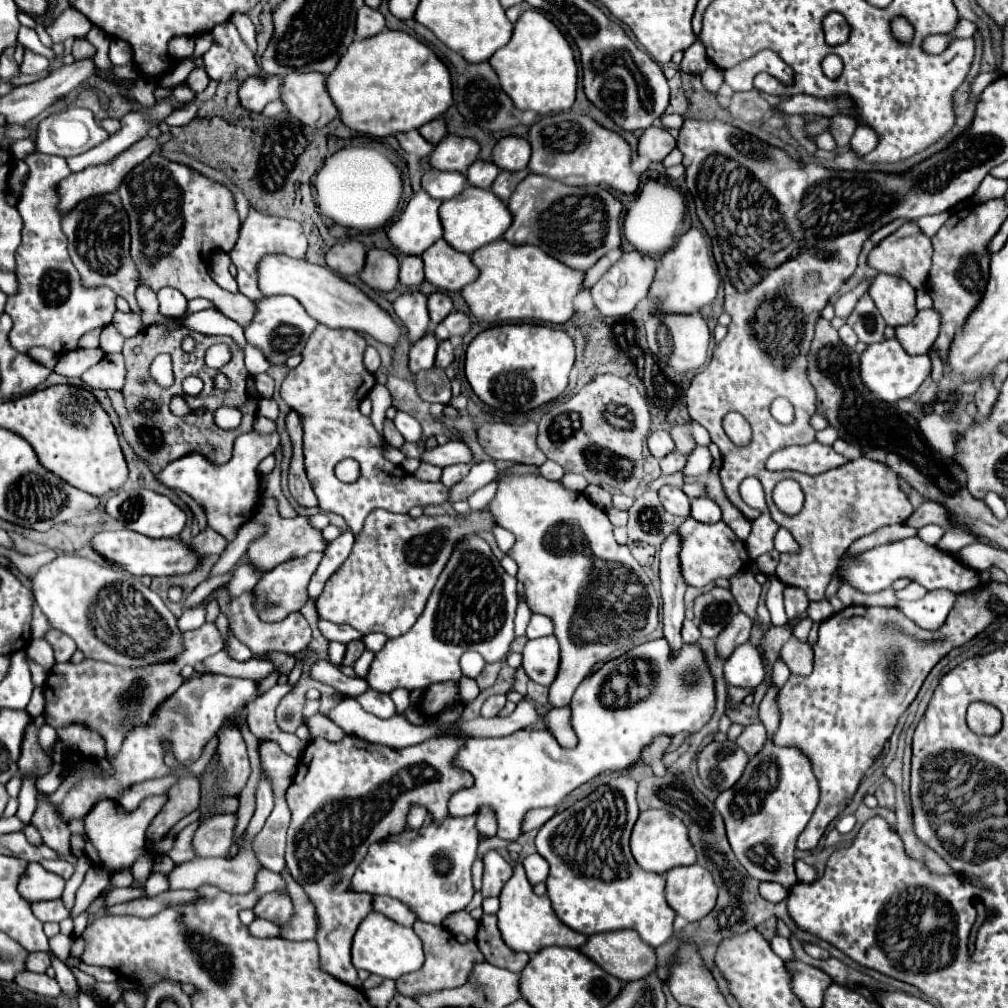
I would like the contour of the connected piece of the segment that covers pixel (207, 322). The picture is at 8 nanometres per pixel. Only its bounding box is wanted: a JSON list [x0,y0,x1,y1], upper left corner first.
[179,308,247,348]

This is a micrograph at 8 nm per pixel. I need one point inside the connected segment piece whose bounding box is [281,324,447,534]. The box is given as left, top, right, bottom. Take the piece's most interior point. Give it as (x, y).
(326, 388)

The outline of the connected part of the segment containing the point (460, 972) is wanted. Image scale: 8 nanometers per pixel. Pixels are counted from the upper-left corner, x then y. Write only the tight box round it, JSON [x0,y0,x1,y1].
[397,920,483,998]

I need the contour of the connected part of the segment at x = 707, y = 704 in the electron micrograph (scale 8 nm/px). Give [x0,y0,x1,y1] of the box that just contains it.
[449,638,715,842]

